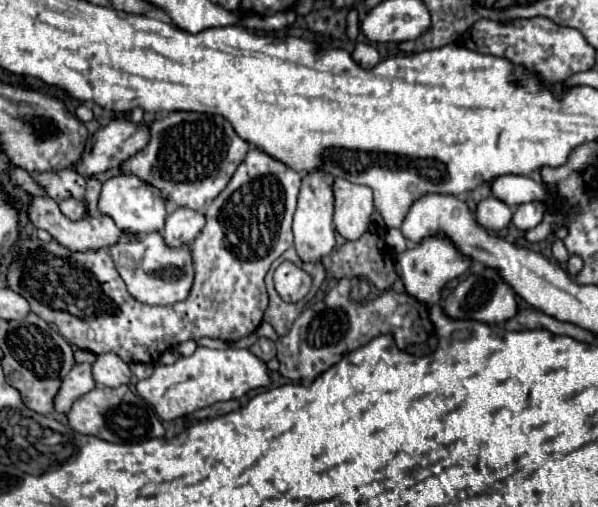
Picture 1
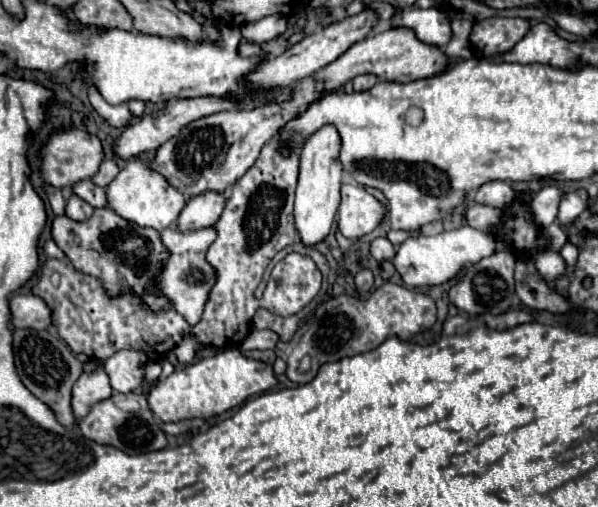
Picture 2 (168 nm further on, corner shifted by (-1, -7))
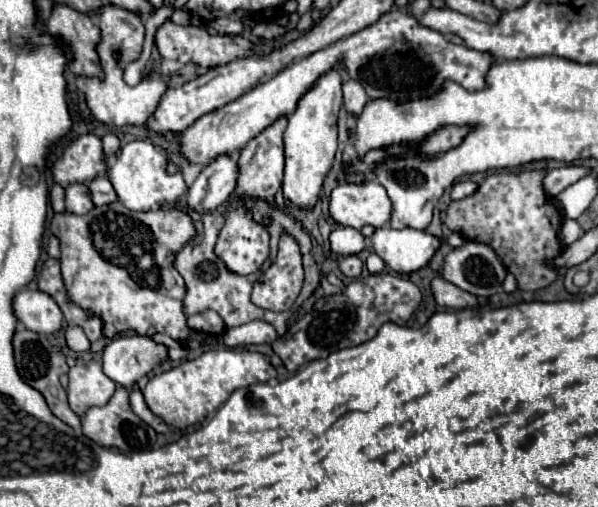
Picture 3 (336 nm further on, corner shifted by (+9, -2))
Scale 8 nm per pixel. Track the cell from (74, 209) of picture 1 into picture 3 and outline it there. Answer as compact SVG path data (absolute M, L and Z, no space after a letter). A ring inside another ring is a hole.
M74 183L66 187L66 211L74 213L74 215L84 215L94 207L92 199L90 199L90 191L88 187L84 187L82 183Z

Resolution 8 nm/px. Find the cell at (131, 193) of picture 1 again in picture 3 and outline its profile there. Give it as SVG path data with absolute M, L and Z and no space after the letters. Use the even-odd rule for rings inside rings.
M130 141L120 149L120 153L108 165L108 179L118 195L118 201L124 203L130 211L156 211L166 205L174 205L180 195L186 193L186 185L180 173L166 173L168 155L160 153L152 141Z

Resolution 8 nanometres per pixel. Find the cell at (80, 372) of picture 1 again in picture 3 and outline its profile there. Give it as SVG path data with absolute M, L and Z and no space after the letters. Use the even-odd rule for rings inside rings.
M78 359L68 377L68 403L78 417L82 417L94 405L108 403L116 389L116 383L104 375L102 365L94 359Z

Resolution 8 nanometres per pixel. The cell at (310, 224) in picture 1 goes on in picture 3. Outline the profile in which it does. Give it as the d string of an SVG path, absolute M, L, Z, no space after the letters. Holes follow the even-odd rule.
M336 69L322 75L316 85L298 101L294 115L288 117L288 127L284 131L286 147L286 171L282 193L284 199L302 209L312 209L320 199L320 189L328 177L334 155L336 155L336 137L338 137L338 111L342 105L342 77Z

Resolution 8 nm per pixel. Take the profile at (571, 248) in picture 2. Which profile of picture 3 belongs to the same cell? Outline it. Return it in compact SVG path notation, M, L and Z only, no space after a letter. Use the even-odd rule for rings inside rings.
M566 219L566 221L562 223L560 239L564 239L564 245L566 245L566 247L568 247L568 245L572 245L576 239L580 239L580 235L582 235L582 231L580 231L580 225L578 225L576 221Z

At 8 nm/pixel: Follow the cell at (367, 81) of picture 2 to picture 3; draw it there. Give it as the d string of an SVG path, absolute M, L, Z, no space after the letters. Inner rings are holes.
M346 79L342 83L342 89L344 89L344 105L346 105L346 111L350 115L358 115L364 109L364 103L368 101L368 95L366 95L364 87L358 81L354 81L354 79Z

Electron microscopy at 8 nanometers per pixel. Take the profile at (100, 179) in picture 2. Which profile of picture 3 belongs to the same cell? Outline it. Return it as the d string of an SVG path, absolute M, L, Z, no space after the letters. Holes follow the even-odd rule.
M108 133L108 135L102 139L102 143L104 143L104 157L106 157L106 161L108 161L108 159L112 159L112 157L116 155L116 151L120 149L120 141L118 141L118 137L116 137L114 133Z

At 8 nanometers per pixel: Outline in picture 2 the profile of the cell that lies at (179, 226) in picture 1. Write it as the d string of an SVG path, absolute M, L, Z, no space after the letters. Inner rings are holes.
M202 192L192 196L178 218L178 228L182 232L192 228L208 228L214 226L224 210L226 196L220 192Z

